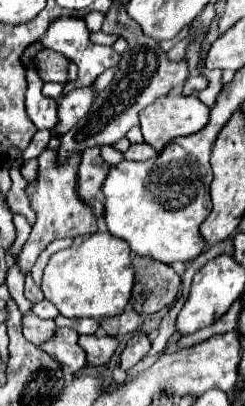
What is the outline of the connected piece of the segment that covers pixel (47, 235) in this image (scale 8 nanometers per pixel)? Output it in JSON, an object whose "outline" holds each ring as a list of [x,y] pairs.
{"outline":[[[46,149],[38,157],[39,171],[36,184],[26,187],[26,195],[30,199],[30,207],[36,213],[36,223],[32,225],[30,237],[24,243],[20,255],[16,257],[20,271],[30,273],[38,255],[46,249],[48,243],[62,237],[82,237],[96,233],[96,217],[92,209],[82,199],[76,199],[76,167],[80,167],[80,155],[68,155],[64,163],[56,159],[56,149]]]}

